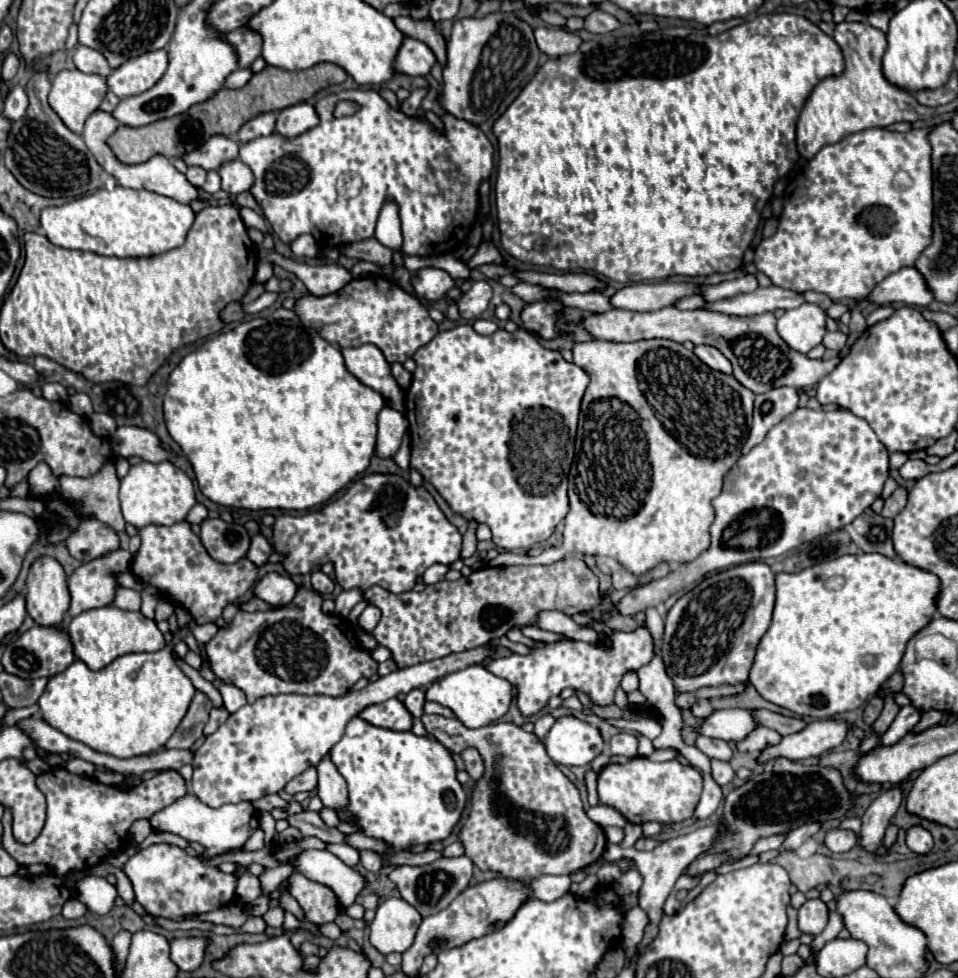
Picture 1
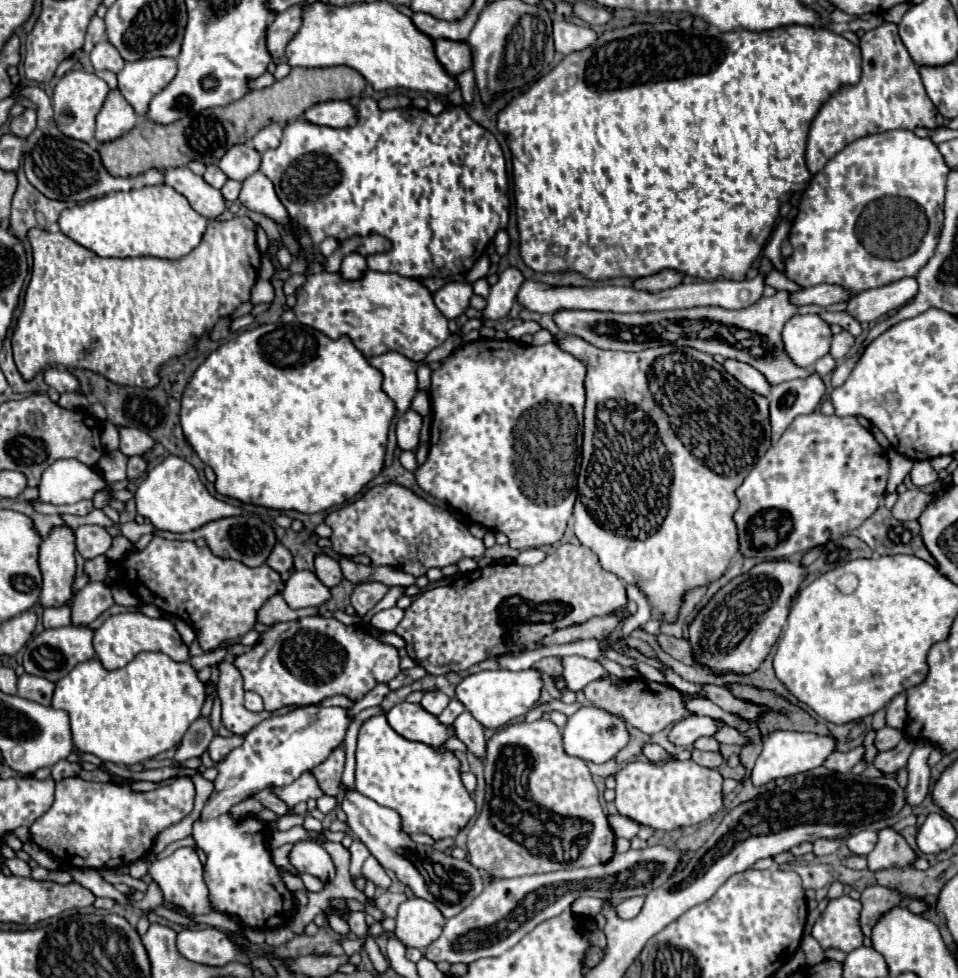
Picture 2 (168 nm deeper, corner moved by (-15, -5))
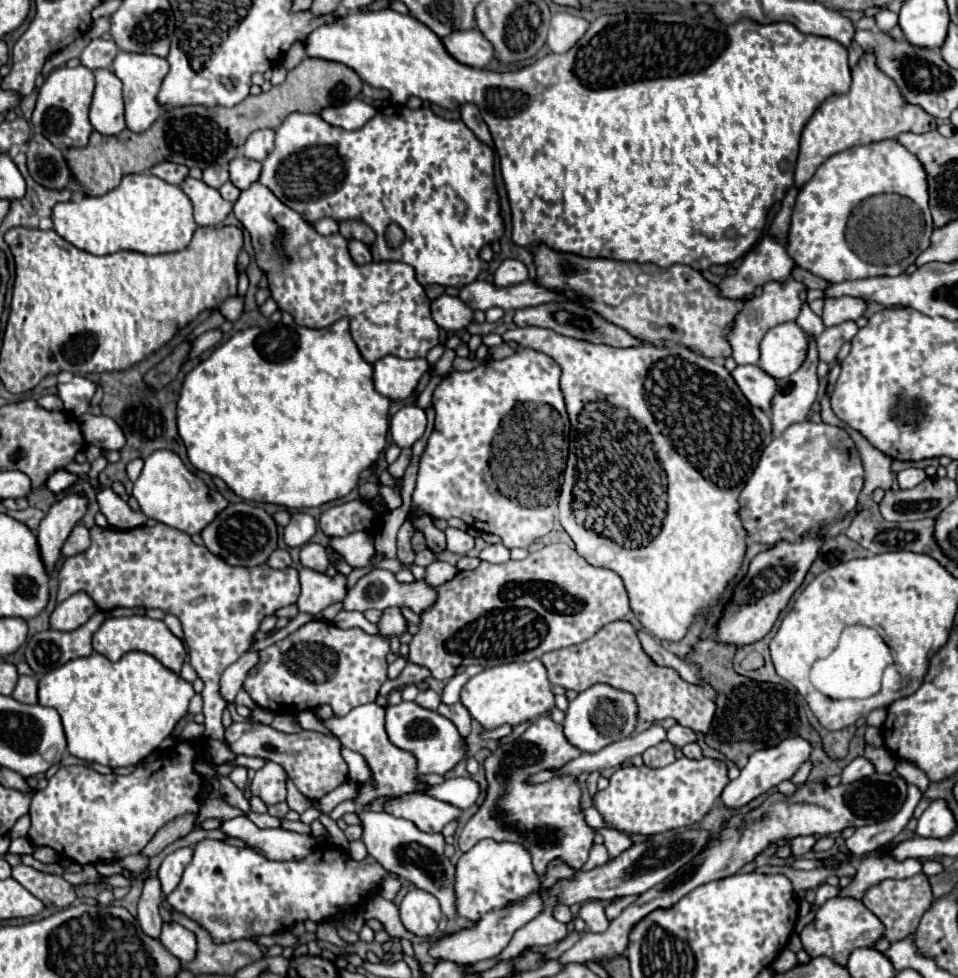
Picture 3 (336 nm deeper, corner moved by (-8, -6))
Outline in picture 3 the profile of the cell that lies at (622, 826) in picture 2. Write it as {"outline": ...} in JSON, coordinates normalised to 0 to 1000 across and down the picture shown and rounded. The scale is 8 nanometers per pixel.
{"outline":[[[613,825],[613,827],[606,827],[611,839],[615,846],[621,846],[621,848],[627,848],[629,846],[629,835],[625,833],[625,829],[621,825]]]}

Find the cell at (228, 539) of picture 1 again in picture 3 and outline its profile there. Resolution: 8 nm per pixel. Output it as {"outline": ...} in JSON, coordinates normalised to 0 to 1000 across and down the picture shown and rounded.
{"outline":[[[241,514],[237,516],[222,535],[218,535],[212,543],[210,543],[212,555],[214,559],[231,570],[235,576],[239,578],[252,578],[252,580],[268,580],[275,578],[281,567],[289,561],[289,537],[285,533],[285,529],[272,520],[266,518],[262,514]]]}

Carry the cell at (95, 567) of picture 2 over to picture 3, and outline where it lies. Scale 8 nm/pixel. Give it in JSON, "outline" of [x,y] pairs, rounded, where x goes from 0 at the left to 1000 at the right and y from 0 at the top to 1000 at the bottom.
{"outline":[[[170,535],[135,543],[97,537],[93,545],[93,561],[80,565],[80,570],[70,570],[62,582],[59,617],[80,604],[89,604],[105,625],[120,621],[164,621],[187,631],[199,680],[214,698],[210,709],[214,717],[214,754],[233,758],[235,743],[231,741],[231,729],[237,717],[229,707],[231,688],[262,664],[277,631],[310,615],[310,582],[283,582],[281,578],[264,582],[241,580],[214,557],[204,557],[195,545]]]}

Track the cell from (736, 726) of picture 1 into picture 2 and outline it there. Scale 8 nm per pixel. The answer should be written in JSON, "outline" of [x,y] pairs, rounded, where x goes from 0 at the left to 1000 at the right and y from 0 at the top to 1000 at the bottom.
{"outline":[[[718,732],[714,736],[710,736],[708,740],[704,740],[704,744],[699,746],[699,757],[706,763],[722,763],[729,755],[733,753],[745,753],[749,748],[749,740],[745,734],[739,732]]]}

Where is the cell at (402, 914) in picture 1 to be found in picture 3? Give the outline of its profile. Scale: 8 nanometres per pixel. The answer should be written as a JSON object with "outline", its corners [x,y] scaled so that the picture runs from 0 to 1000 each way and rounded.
{"outline":[[[429,909],[421,917],[416,934],[423,950],[437,958],[448,958],[456,954],[456,946],[462,938],[458,921],[450,913],[444,913],[442,909]]]}

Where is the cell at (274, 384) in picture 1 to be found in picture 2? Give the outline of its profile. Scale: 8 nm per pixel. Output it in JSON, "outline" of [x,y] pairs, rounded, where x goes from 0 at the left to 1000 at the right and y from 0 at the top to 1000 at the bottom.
{"outline":[[[290,329],[290,331],[273,331],[273,333],[244,342],[242,348],[238,348],[228,358],[223,358],[207,374],[207,378],[203,380],[200,389],[196,391],[190,403],[188,434],[196,454],[203,458],[209,470],[223,481],[225,485],[223,497],[232,507],[251,511],[255,515],[265,515],[265,517],[276,517],[286,521],[309,521],[317,526],[330,526],[330,524],[336,524],[367,511],[388,489],[392,489],[399,483],[403,454],[405,454],[405,440],[407,440],[411,423],[413,423],[413,415],[409,407],[405,407],[405,403],[399,399],[397,380],[392,380],[392,376],[384,372],[384,368],[374,360],[374,356],[367,352],[363,344],[344,348],[340,342],[324,333],[317,333],[313,329],[305,329],[305,331]]]}

